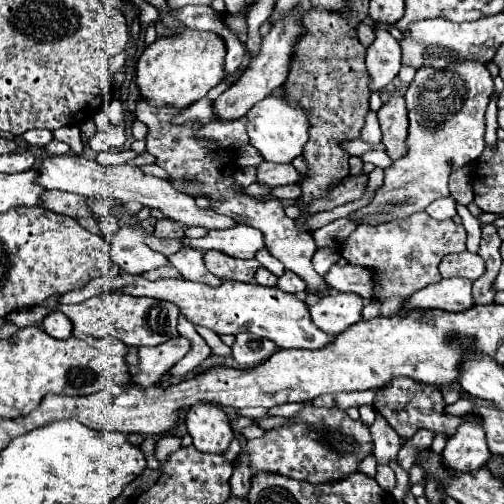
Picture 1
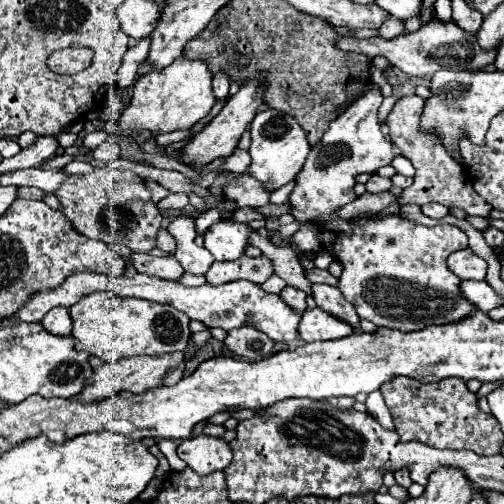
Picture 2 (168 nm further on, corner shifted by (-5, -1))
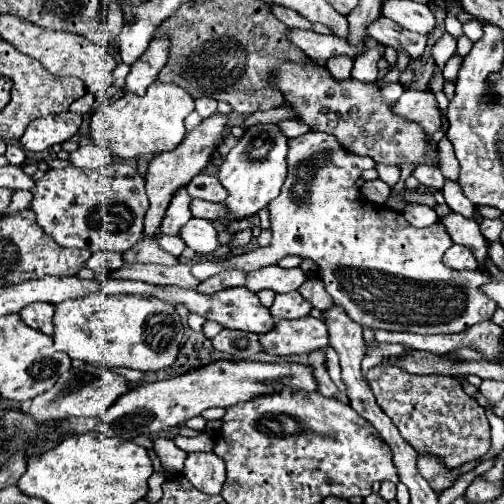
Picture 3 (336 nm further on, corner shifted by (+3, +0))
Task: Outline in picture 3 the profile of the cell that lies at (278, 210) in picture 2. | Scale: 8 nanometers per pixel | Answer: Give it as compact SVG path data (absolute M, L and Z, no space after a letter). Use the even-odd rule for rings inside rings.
M192 201L192 217L202 217L202 219L218 219L226 213L226 207L220 203L208 203L208 201Z

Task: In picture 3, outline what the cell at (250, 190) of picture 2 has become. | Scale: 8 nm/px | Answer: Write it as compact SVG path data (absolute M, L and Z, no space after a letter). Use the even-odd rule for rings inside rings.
M196 175L190 183L188 183L188 193L194 199L204 199L204 201L212 201L212 203L222 203L226 199L226 189L218 183L216 177L212 175Z

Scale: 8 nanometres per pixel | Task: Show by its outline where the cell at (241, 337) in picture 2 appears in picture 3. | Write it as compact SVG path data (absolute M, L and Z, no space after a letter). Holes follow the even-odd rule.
M222 329L214 339L212 345L216 351L234 355L240 361L250 359L252 355L260 353L260 341L256 333L248 333L248 331L232 331L232 329Z

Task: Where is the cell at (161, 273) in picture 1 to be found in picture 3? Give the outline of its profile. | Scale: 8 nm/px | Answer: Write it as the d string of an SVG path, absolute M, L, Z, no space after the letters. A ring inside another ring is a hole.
M306 133L306 135L300 135L300 137L294 137L288 141L288 177L284 181L284 187L280 191L280 195L270 201L268 205L268 213L270 213L270 221L272 221L272 243L264 249L254 249L250 253L244 253L244 255L236 255L236 257L230 257L230 259L224 259L224 261L198 261L192 265L192 275L200 281L204 279L210 279L212 275L218 275L220 271L224 269L240 269L240 271L254 271L254 269L262 269L262 267L268 267L268 265L274 265L276 261L280 261L282 257L286 255L296 255L300 259L310 259L314 261L314 265L318 267L318 277L320 281L324 283L324 289L332 295L334 303L344 307L344 311L348 313L348 317L356 323L360 323L362 327L370 327L370 329L386 329L386 331L408 331L408 333L418 333L418 335L434 335L434 333L460 333L476 323L482 323L482 321L488 321L494 311L496 311L496 303L492 303L492 299L488 299L480 287L468 287L468 283L462 283L462 277L460 273L456 277L452 277L452 269L448 269L444 263L442 263L442 257L446 250L453 245L453 241L450 239L445 227L440 222L434 223L432 227L424 227L424 229L418 229L418 227L412 227L404 215L400 211L392 211L384 205L370 205L370 203L364 203L360 199L360 187L356 185L356 179L360 179L362 171L364 169L372 169L376 163L370 159L370 157L356 157L352 153L348 153L346 149L342 149L338 145L338 141L332 137L332 135L326 135L326 133Z

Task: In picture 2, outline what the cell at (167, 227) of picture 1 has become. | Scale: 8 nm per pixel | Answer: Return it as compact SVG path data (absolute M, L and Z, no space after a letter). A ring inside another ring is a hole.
M160 230L160 232L158 232L158 238L156 238L156 246L158 246L160 250L166 250L166 252L174 254L174 250L176 250L176 240L172 238L172 234L170 234L168 230Z

